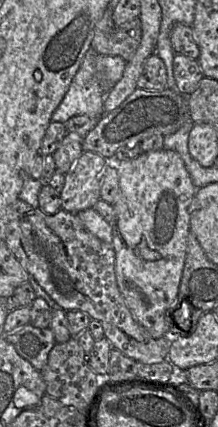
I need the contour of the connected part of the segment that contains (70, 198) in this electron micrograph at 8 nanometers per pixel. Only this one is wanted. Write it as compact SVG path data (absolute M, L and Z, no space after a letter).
M84 151L65 173L65 183L60 194L61 209L77 214L94 208L100 199L102 175L109 163L101 155Z

